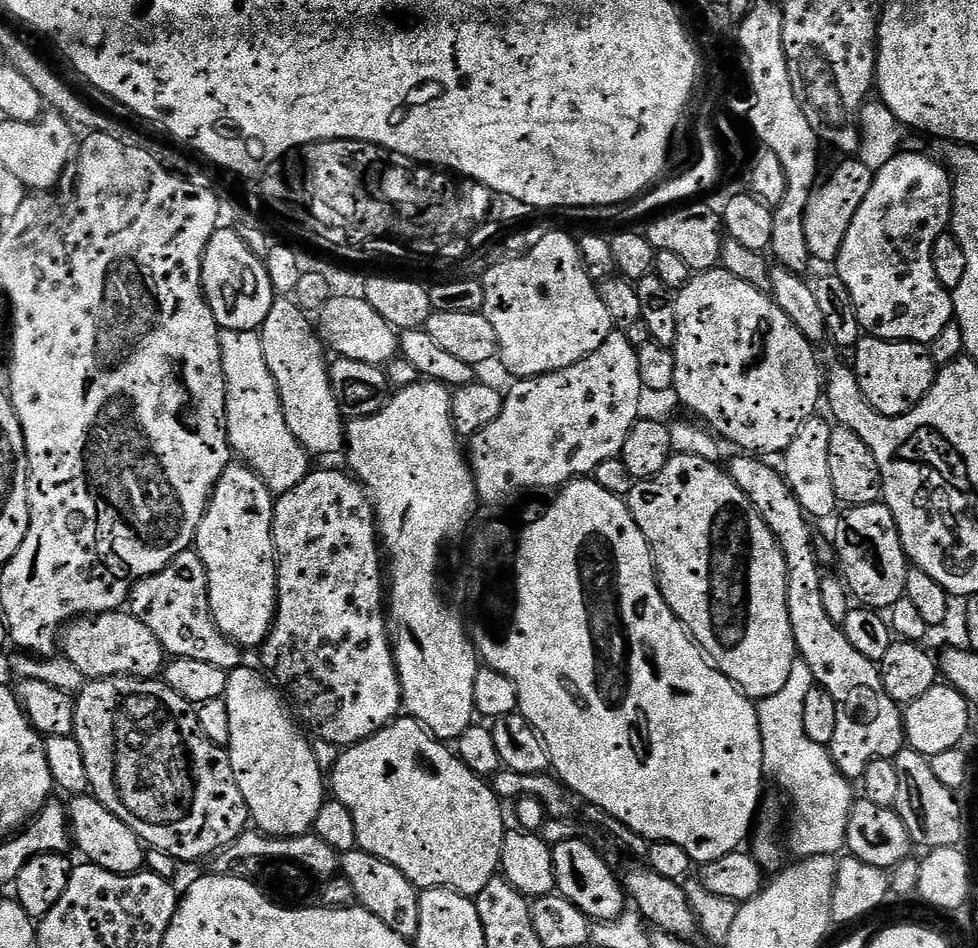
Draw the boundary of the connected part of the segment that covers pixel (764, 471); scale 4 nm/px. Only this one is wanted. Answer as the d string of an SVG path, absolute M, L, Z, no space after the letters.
M736 455L740 456L726 464L726 471L760 511L760 517L774 534L784 555L788 571L786 606L799 659L810 666L813 681L827 688L838 706L838 727L830 745L832 761L845 778L859 781L872 760L892 760L905 747L901 705L886 694L877 661L862 658L862 654L850 646L843 627L826 618L826 610L822 607L822 565L817 545L812 545L813 525L804 515L798 498L794 498L787 480L759 455Z

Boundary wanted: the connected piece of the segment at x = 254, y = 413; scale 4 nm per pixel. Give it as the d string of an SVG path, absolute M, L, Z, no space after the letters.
M221 331L220 349L226 382L228 447L268 487L269 492L279 494L294 490L294 486L309 474L310 454L286 426L278 386L270 374L266 354L262 354L259 331Z

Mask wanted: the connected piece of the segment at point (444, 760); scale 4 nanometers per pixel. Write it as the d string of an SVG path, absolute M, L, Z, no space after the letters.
M404 714L377 728L374 735L366 737L362 742L347 745L341 752L344 753L337 758L336 765L332 768L332 776L330 772L330 792L334 799L342 806L346 806L346 810L352 815L356 831L356 847L361 848L364 852L374 854L374 858L382 858L382 862L390 862L390 866L398 866L398 870L402 870L402 874L406 874L406 878L410 878L410 882L420 890L448 888L451 892L461 892L464 896L474 898L482 890L482 886L486 886L486 882L490 882L497 875L500 866L500 851L506 831L504 812L500 809L502 801L496 795L491 783L483 776L475 776L457 758L455 751L447 743L437 740L417 720Z

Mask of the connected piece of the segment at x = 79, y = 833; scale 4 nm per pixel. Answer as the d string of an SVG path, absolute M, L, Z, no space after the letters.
M76 794L67 801L68 827L70 840L81 852L83 859L89 864L97 864L114 874L129 876L145 867L146 845L122 818L110 814L102 802L98 802L91 794Z

